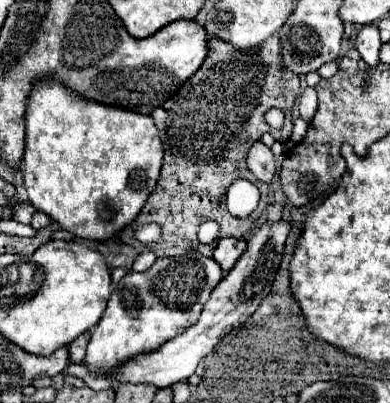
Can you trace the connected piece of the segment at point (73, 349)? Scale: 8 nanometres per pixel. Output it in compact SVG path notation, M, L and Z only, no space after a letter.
M90 331L82 333L76 341L72 341L68 345L68 349L70 349L70 363L82 363L84 353L86 353L86 345L88 345L88 339L90 339Z

